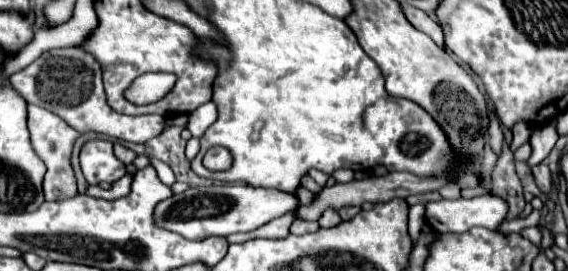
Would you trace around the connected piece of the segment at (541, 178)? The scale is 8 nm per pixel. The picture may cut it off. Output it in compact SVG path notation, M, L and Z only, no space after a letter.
M539 164L532 167L532 175L534 175L534 181L536 181L536 185L540 187L542 193L552 191L552 175L550 175L550 169L546 165Z

